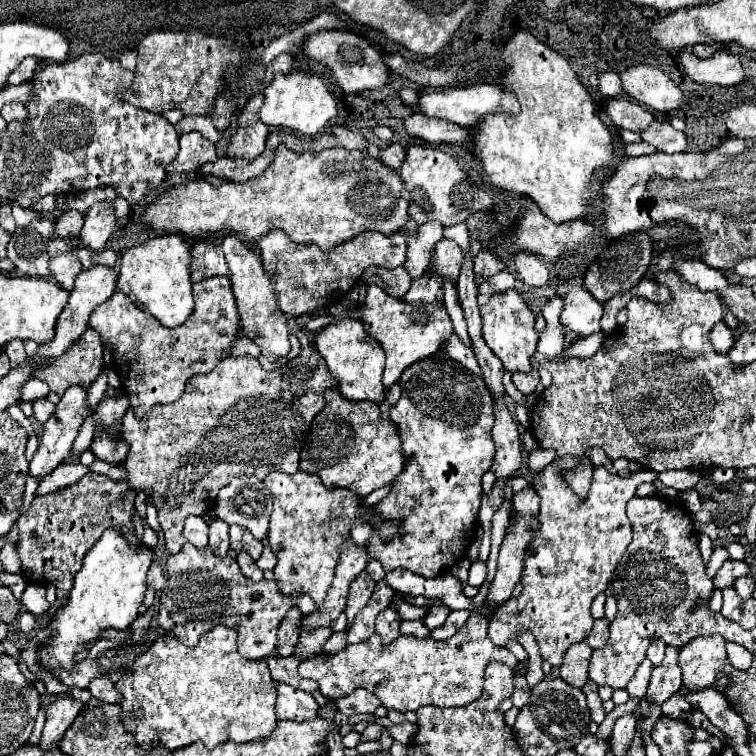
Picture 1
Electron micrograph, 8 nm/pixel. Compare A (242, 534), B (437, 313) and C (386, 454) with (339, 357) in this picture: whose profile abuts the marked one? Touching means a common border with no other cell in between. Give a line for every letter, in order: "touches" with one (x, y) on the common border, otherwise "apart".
A: apart
B: touches (380, 346)
C: touches (355, 400)

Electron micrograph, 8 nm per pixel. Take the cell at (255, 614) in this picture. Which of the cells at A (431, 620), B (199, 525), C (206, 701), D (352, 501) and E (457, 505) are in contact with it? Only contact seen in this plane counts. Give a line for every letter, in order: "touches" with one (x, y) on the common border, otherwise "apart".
A: apart
B: touches (196, 546)
C: touches (212, 628)
D: touches (280, 588)
E: touches (311, 612)

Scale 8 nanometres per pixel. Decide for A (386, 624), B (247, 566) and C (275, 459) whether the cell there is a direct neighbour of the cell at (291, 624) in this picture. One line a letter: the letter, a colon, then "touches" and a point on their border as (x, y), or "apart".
A: apart
B: apart
C: apart

